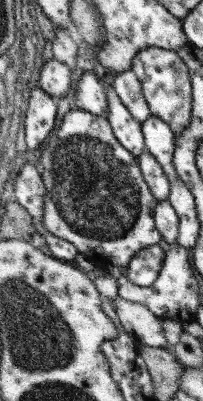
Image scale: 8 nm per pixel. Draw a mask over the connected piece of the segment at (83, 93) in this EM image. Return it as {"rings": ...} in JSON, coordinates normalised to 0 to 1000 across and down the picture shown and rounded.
{"rings":[[[478,172],[414,177],[374,212],[365,237],[369,267],[463,282],[532,284],[532,237],[522,229],[522,195]]]}

